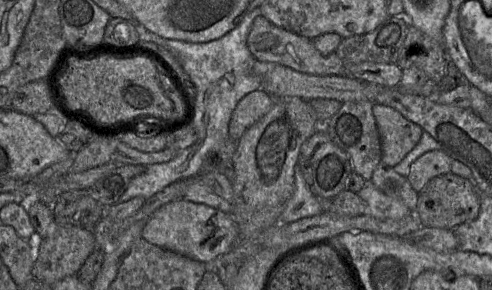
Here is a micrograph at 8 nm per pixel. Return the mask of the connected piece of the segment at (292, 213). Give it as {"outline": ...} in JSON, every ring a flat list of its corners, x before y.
{"outline":[[299,164,295,166,295,190,279,216,279,224,288,224,323,213,319,198,309,189]]}

